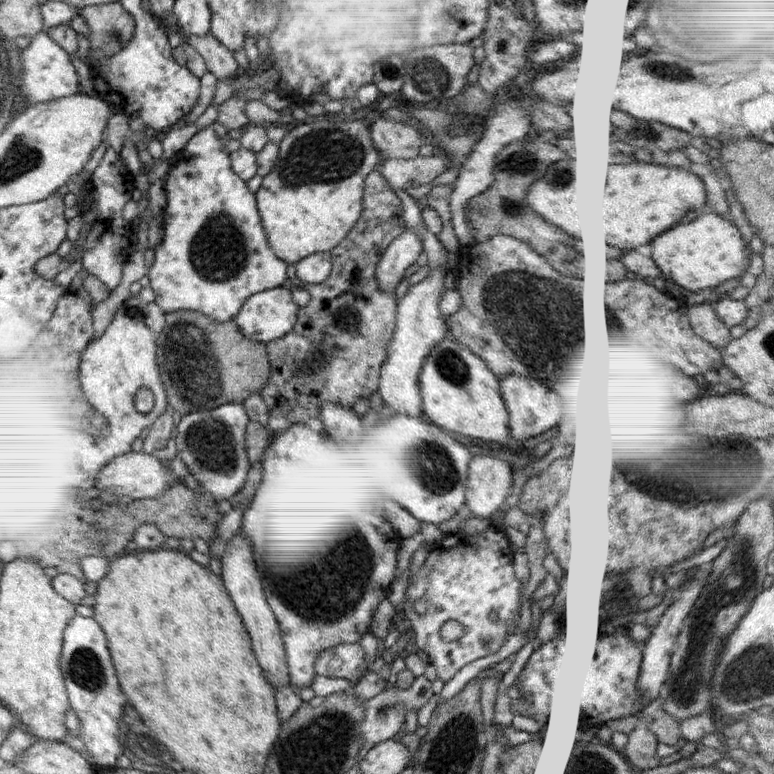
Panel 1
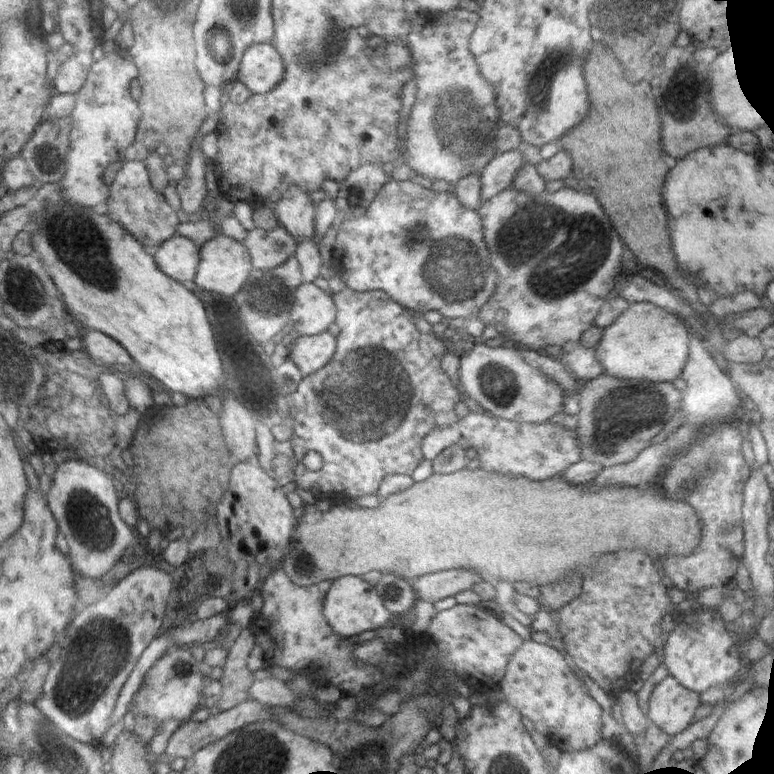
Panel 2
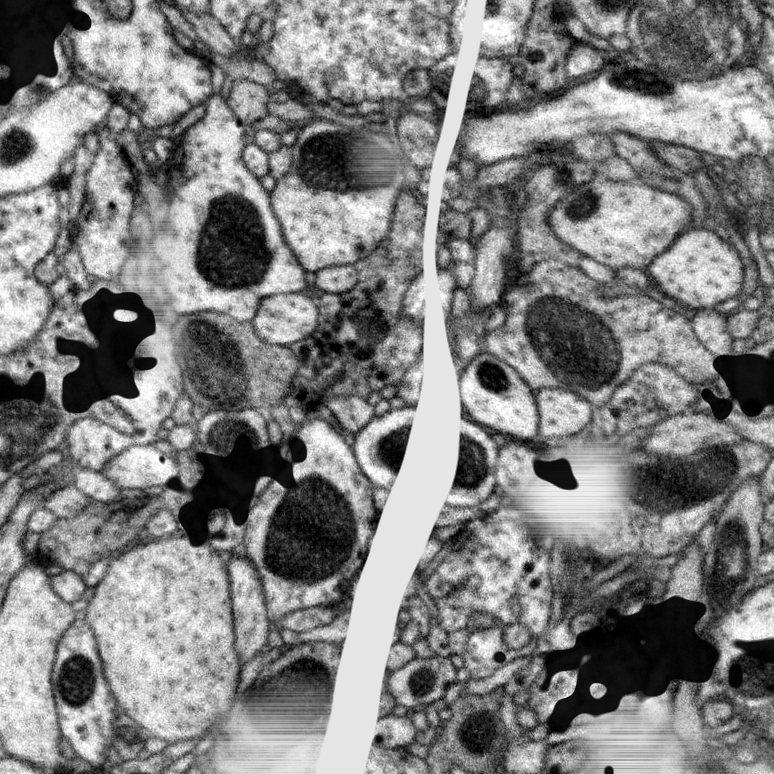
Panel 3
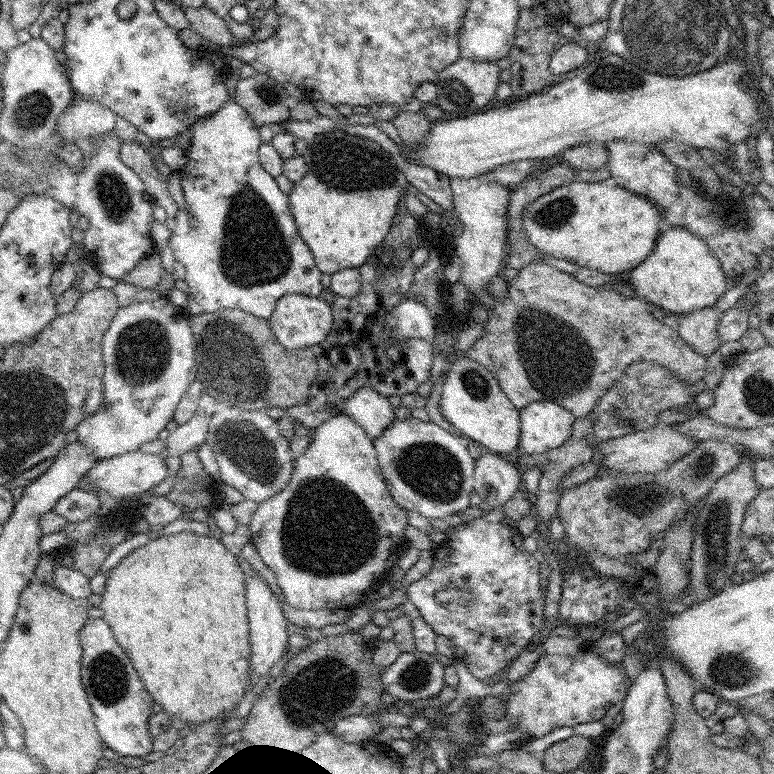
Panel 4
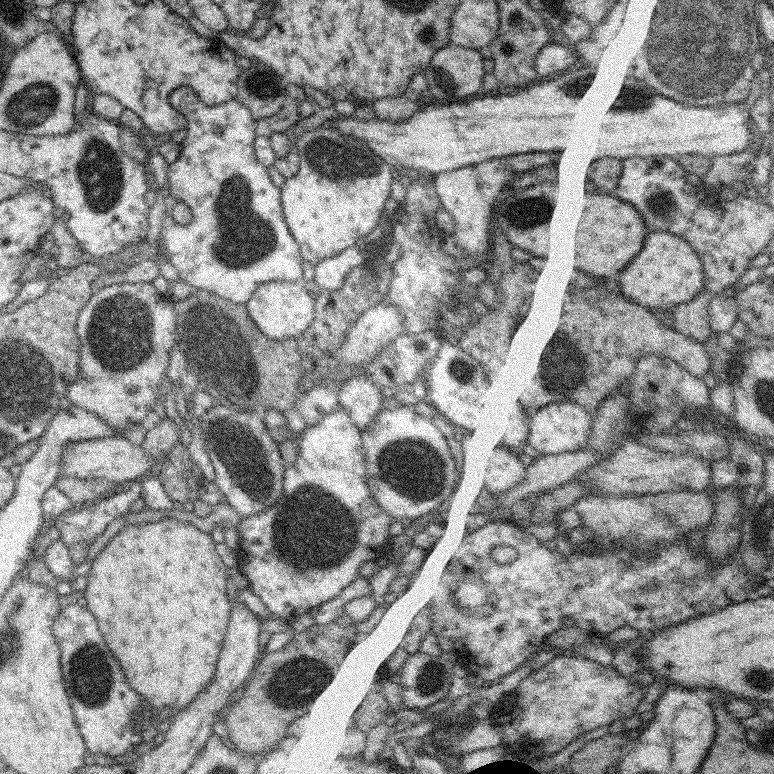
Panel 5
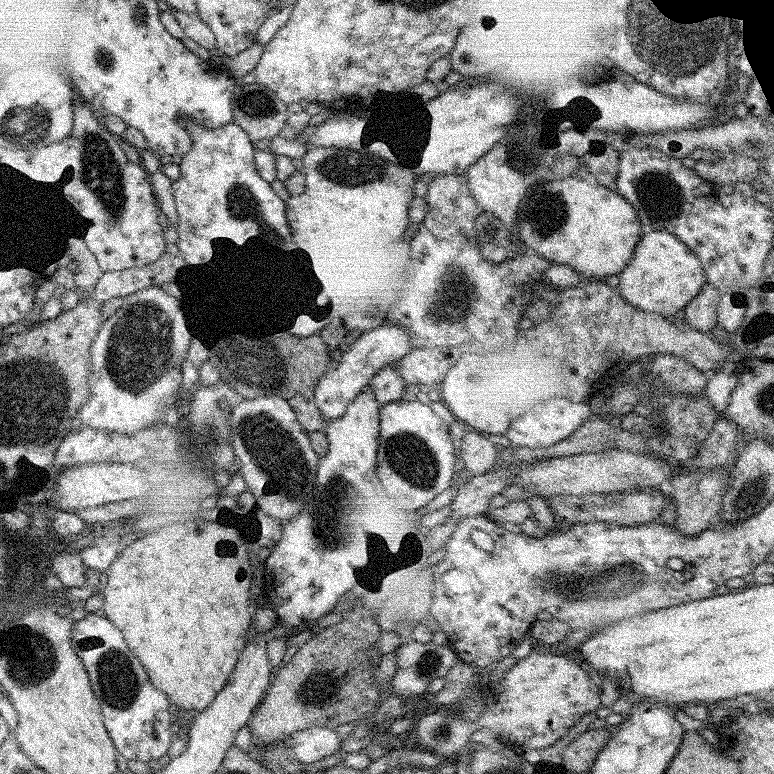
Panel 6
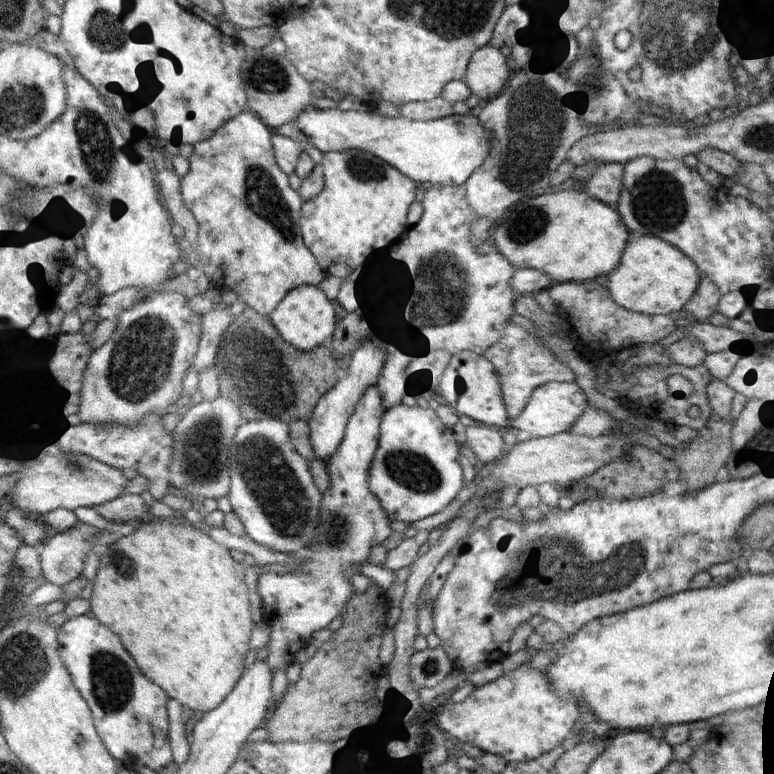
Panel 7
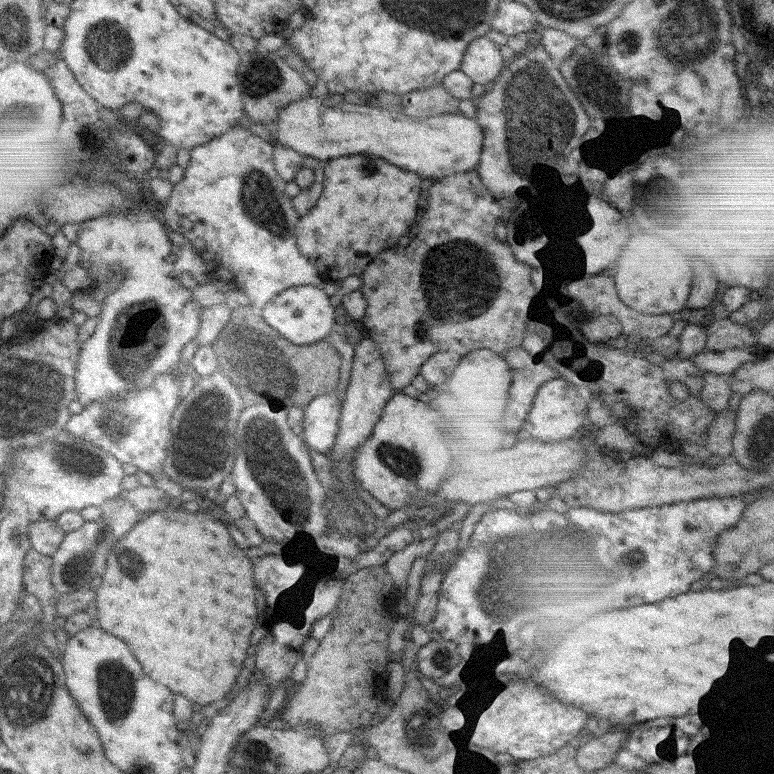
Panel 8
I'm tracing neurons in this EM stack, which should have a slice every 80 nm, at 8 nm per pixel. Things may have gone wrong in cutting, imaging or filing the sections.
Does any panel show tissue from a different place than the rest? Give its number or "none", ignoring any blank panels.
2

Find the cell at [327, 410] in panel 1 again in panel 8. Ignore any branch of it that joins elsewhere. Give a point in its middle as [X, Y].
[455, 288]

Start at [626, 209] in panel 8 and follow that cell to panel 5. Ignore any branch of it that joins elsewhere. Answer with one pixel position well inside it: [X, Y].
[607, 172]

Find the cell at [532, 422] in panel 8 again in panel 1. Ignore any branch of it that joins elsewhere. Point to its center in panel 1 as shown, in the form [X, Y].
[531, 408]

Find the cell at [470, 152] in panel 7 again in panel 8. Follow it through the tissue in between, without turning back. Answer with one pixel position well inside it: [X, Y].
[442, 146]

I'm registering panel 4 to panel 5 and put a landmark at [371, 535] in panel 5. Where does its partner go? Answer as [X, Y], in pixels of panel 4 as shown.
[387, 534]

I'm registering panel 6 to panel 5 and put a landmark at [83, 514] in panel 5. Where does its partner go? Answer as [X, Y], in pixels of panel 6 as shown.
[94, 536]

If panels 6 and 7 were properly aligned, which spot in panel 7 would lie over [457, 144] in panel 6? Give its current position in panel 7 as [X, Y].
[457, 162]

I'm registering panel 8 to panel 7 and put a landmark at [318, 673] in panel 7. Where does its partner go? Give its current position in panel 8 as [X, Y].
[324, 663]

